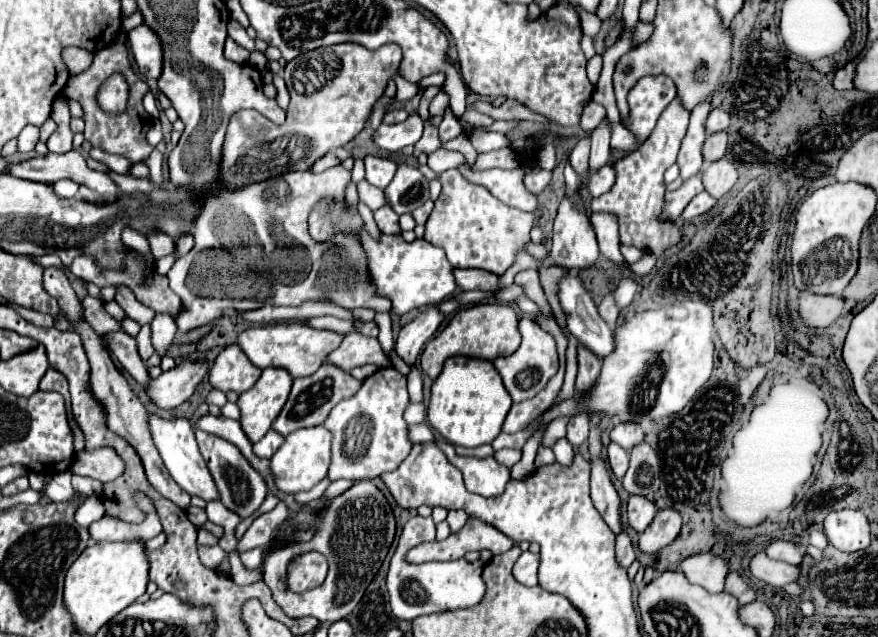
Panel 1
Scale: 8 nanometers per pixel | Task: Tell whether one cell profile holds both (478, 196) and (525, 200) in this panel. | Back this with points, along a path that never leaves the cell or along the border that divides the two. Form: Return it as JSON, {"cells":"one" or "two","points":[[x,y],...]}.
{"cells":"two","points":[[459,168],[466,179],[487,187],[488,191],[492,192],[492,195],[495,195],[506,205],[520,208],[522,211],[535,213]]}

